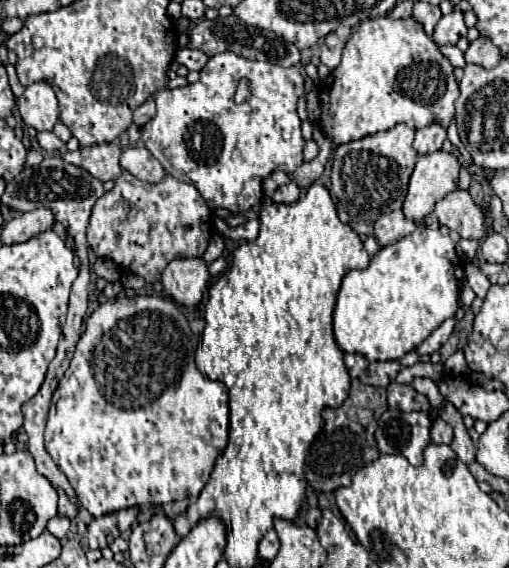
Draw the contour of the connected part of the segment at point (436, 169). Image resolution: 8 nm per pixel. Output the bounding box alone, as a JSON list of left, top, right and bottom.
[402,150,462,220]

